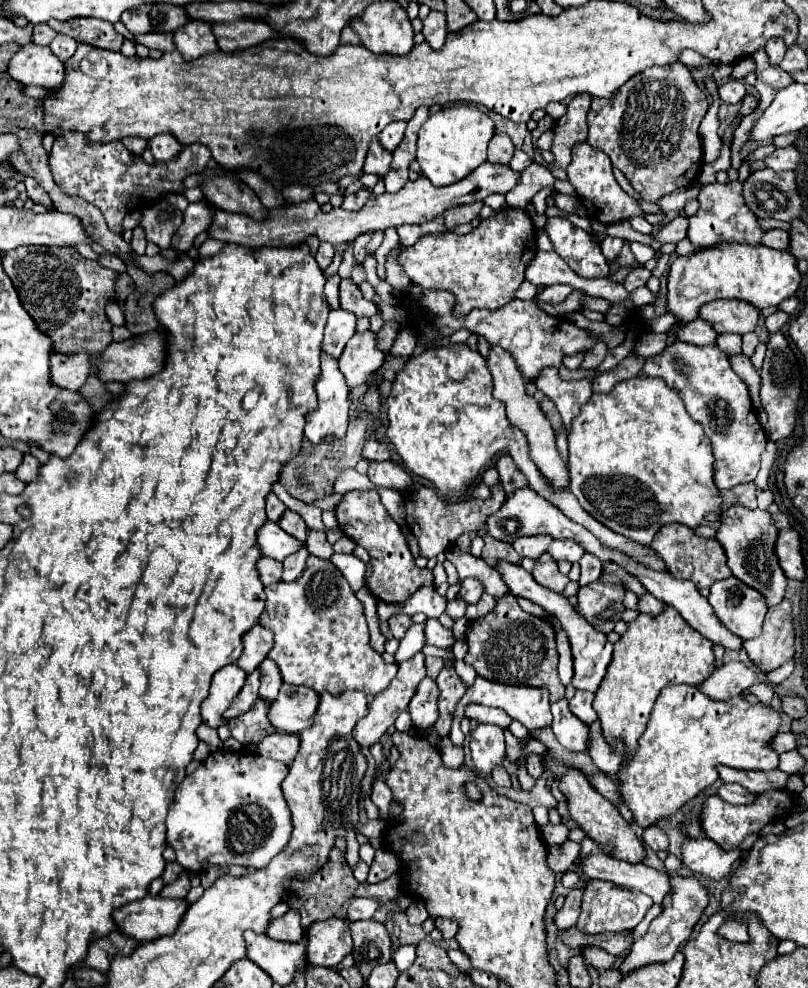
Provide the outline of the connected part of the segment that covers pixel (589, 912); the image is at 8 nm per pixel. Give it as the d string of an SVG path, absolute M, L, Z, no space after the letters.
M588 880L584 888L582 898L582 912L578 918L578 928L584 934L600 934L600 932L622 932L622 930L634 930L648 908L652 906L652 900L636 890L628 890L622 886L616 886L612 882L600 882L600 880Z

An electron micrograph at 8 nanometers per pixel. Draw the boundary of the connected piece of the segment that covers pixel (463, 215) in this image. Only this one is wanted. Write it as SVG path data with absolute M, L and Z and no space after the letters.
M474 202L474 204L464 204L464 206L450 208L448 212L444 212L446 228L448 228L448 230L454 230L454 228L456 228L456 226L460 226L460 224L472 222L472 220L480 214L482 206L484 206L484 202Z

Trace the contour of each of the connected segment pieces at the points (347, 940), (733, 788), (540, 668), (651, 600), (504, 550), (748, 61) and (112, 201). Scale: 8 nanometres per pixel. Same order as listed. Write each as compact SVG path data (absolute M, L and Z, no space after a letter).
M332 918L316 922L308 928L306 964L336 968L346 954L352 952L352 938L348 932L348 920Z
M722 784L722 788L718 790L718 796L722 796L725 802L734 805L752 804L756 800L754 794L750 794L744 786L738 786L738 784Z
M512 594L498 598L496 608L480 620L474 620L466 628L466 642L468 654L466 664L470 664L482 678L494 680L500 684L514 684L514 686L534 686L534 688L548 688L550 702L564 698L564 684L558 678L558 652L554 642L552 626L526 614Z
M642 594L642 596L638 596L638 612L658 614L660 608L662 608L662 602L656 600L652 594Z
M484 536L484 550L482 550L482 558L486 560L486 564L492 564L500 558L508 560L508 562L520 562L522 556L514 552L514 548L510 544L504 544L504 542L498 542L494 540L492 536Z
M751 57L743 58L733 66L731 79L732 80L742 79L749 73L754 73L755 69L756 67Z
M64 132L62 136L56 136L52 152L50 152L50 170L54 176L54 182L68 194L68 196L78 196L90 204L94 204L108 228L116 234L122 230L122 220L126 212L138 204L148 202L150 196L154 200L166 192L182 192L182 178L188 174L204 172L208 162L212 160L208 148L200 144L190 144L186 146L176 160L170 160L168 164L156 164L148 166L144 164L142 158L136 158L130 154L122 142L112 142L112 144L86 144L84 136L74 134L74 132Z

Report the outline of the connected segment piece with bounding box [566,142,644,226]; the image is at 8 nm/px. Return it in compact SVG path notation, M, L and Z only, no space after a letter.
M586 142L576 144L576 148L572 150L572 162L566 168L566 174L568 174L568 182L574 186L578 198L580 198L580 204L586 208L586 216L590 220L598 220L608 226L608 224L614 224L620 220L630 220L634 216L644 214L640 204L620 188L620 184L616 182L616 178L612 174L612 162L598 148L592 148Z

